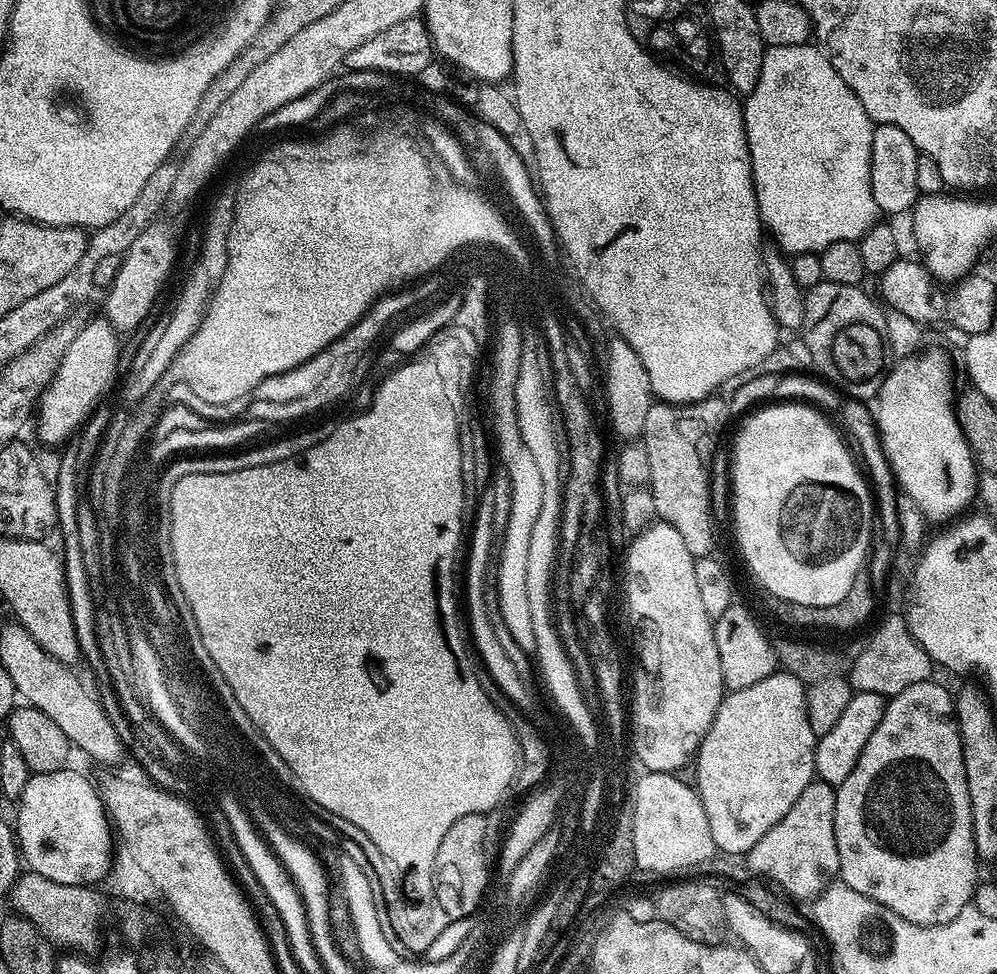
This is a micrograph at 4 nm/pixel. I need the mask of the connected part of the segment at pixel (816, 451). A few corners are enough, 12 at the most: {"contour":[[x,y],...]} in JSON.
{"contour":[[772,402],[732,448],[732,516],[769,597],[834,606],[874,496],[823,411]]}

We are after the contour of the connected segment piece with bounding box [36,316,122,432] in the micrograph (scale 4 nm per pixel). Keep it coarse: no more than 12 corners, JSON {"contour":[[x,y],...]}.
{"contour":[[89,319],[41,396],[36,424],[76,432],[117,376],[121,345]]}

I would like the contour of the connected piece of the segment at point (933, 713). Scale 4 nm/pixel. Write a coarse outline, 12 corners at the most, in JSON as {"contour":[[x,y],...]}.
{"contour":[[954,696],[885,703],[839,879],[923,928],[978,883]]}

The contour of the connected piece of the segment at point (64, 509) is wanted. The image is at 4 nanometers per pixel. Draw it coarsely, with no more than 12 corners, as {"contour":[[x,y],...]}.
{"contour":[[79,443],[63,445],[54,472],[56,528],[83,663],[123,747],[132,721],[119,702],[96,632],[97,597],[78,538]]}

